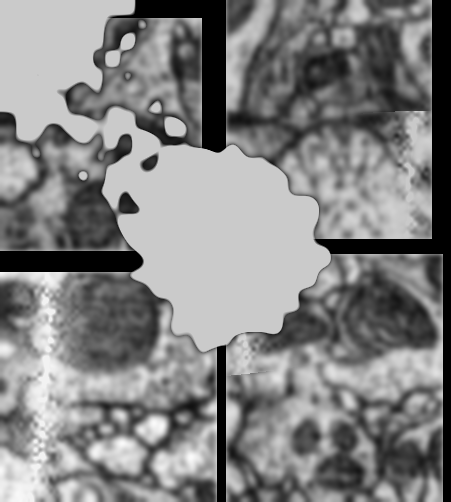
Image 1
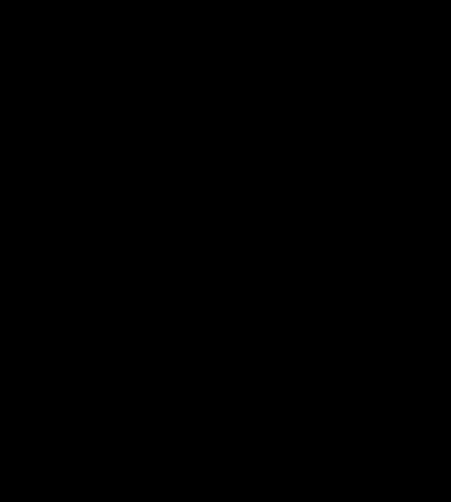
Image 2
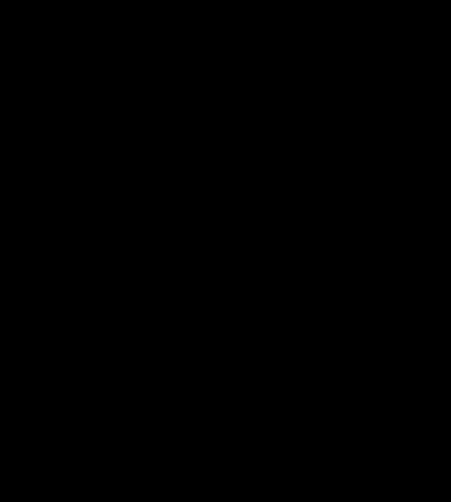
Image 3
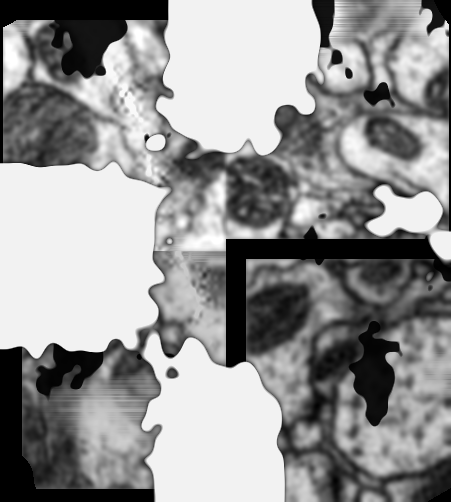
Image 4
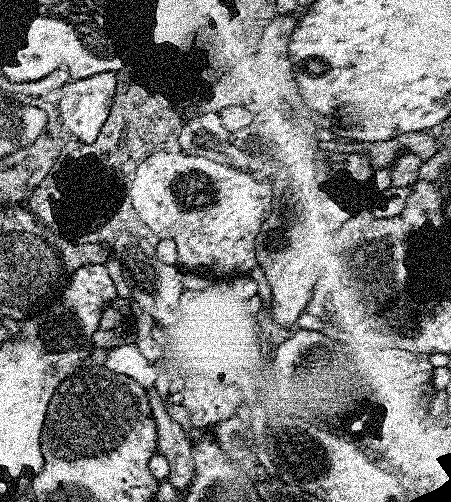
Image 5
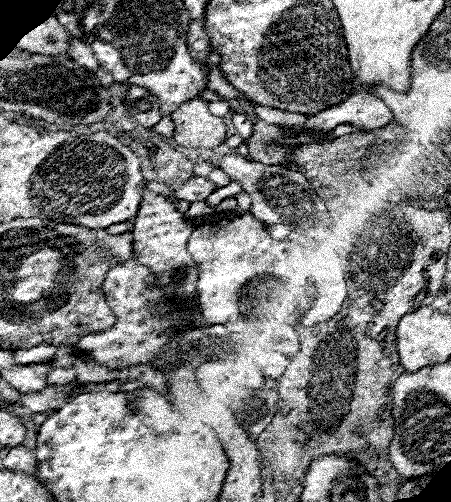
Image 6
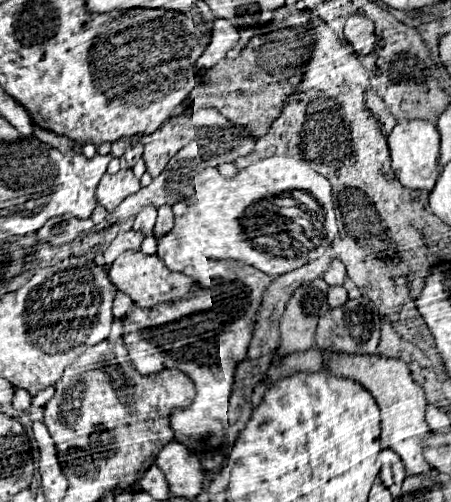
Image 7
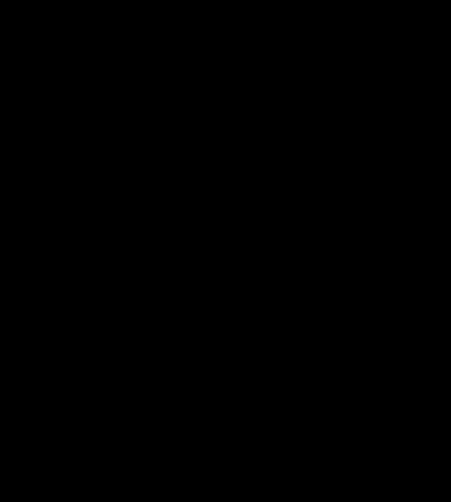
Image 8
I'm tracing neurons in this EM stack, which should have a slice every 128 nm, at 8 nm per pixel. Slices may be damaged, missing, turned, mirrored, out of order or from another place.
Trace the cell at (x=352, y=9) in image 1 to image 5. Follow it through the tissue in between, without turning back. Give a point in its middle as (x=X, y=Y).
(x=235, y=116)

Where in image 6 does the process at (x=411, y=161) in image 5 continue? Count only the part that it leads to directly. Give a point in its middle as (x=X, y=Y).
(x=60, y=376)

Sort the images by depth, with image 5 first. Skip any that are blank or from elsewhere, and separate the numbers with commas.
5, 6, 7, 1, 4

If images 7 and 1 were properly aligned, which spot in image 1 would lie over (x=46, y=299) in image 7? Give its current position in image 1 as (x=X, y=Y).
(x=411, y=320)

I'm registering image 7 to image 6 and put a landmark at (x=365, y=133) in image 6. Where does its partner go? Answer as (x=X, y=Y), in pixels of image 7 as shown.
(x=244, y=41)

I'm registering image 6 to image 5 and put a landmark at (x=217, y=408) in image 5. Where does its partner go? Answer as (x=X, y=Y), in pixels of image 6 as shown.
(x=182, y=118)

